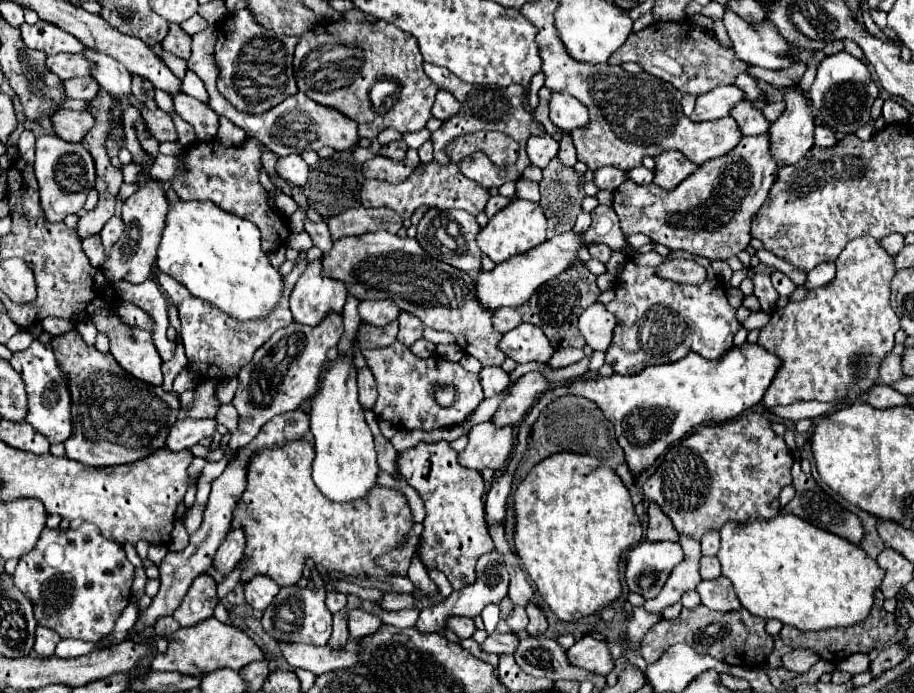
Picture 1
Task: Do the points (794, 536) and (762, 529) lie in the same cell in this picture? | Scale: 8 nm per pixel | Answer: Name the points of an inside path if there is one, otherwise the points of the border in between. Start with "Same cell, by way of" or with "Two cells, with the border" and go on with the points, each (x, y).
Same cell, by way of (778, 527)

